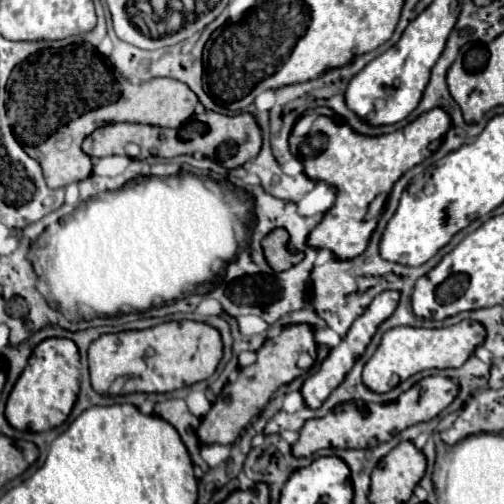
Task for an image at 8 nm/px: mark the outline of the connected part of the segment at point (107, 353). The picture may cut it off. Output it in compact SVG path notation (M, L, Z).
M167 321L143 331L107 333L95 339L89 347L91 373L131 375L123 393L167 393L211 377L223 357L221 333L199 321Z

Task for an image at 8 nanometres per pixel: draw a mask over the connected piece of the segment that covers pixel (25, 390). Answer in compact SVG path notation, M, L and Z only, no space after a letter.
M45 339L41 341L15 383L7 401L7 419L13 425L27 427L31 431L45 431L61 425L77 399L79 393L79 349L71 339Z

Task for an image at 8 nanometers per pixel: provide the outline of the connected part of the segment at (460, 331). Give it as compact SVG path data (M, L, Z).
M469 319L451 327L441 327L441 329L423 329L423 327L407 327L407 325L393 327L383 335L375 355L367 361L363 369L363 383L371 391L387 393L391 389L389 381L393 375L397 375L403 381L423 369L461 367L465 359L469 359L483 341L485 341L485 327Z

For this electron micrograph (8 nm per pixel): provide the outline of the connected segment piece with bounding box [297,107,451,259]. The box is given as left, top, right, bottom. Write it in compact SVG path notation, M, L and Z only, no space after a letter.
M327 107L313 109L311 113L315 113L317 119L309 135L303 137L297 149L297 157L303 161L307 177L321 179L337 187L337 201L325 213L323 221L311 231L309 245L317 249L327 247L339 259L351 259L365 251L365 247L369 245L371 233L375 231L379 221L379 219L365 219L369 203L379 193L383 191L389 193L405 171L419 165L423 159L431 155L429 145L447 133L447 129L451 127L451 119L447 111L441 111L441 107L435 107L419 115L415 121L411 121L403 129L369 139L365 135L357 135L345 121L339 121L337 115L333 115L333 111L329 111Z

